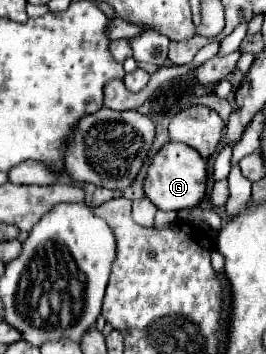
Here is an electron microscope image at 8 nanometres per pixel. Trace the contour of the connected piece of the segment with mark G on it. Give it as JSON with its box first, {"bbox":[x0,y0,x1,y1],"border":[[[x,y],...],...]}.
{"bbox":[143,142,207,210],"border":[[[167,142],[157,150],[153,156],[153,162],[149,164],[147,178],[143,182],[145,196],[159,208],[159,210],[183,210],[183,208],[195,208],[203,196],[205,196],[205,180],[207,180],[207,164],[199,156],[197,150],[193,150],[187,144]]]}

